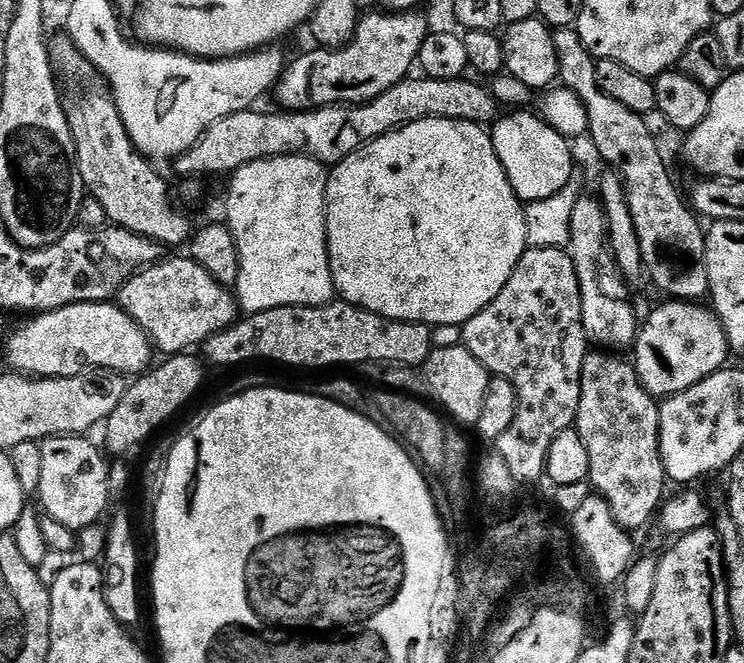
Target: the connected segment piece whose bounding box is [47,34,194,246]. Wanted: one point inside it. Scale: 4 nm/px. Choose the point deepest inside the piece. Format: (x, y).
(135, 197)

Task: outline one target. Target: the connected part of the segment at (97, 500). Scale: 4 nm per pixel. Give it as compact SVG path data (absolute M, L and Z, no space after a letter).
M84 434L52 436L40 444L42 476L38 493L39 507L44 516L54 518L54 522L62 522L62 526L77 534L92 525L99 525L110 504L109 461L104 461L105 453L99 448L100 453L88 439Z

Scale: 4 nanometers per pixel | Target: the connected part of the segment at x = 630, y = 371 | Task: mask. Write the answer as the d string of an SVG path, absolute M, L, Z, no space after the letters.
M592 350L583 360L582 391L574 428L586 442L590 455L589 483L595 487L595 493L607 501L615 521L629 532L635 532L657 515L666 496L668 479L661 458L659 403L641 386L635 365L618 358L621 357Z

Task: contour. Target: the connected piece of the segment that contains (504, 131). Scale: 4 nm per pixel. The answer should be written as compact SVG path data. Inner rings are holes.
M516 110L510 115L513 116L501 115L491 125L490 135L494 154L498 154L498 162L502 162L502 170L506 170L514 194L521 202L558 194L558 190L574 178L569 137L558 134L558 130L551 128L539 115L531 116L528 110Z

